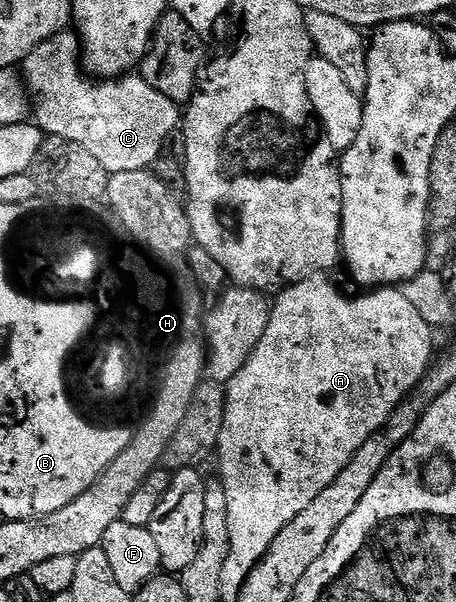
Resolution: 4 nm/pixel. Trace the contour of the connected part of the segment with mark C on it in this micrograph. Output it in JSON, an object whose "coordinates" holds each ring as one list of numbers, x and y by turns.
{"coordinates":[[71,29,38,44,38,48,34,48,34,52,24,58,22,73,24,82,28,85,28,96,32,99,35,125,45,135,63,138,66,142,86,148,86,152,95,156,98,164,102,164,102,168,106,168,109,175,149,169,165,153,164,145,167,144,168,137,175,130,177,133,182,122,181,107,162,96,162,92,158,92,150,84,146,84,142,77,125,76,119,80,104,80,99,84,93,81,82,65,80,39]]}

